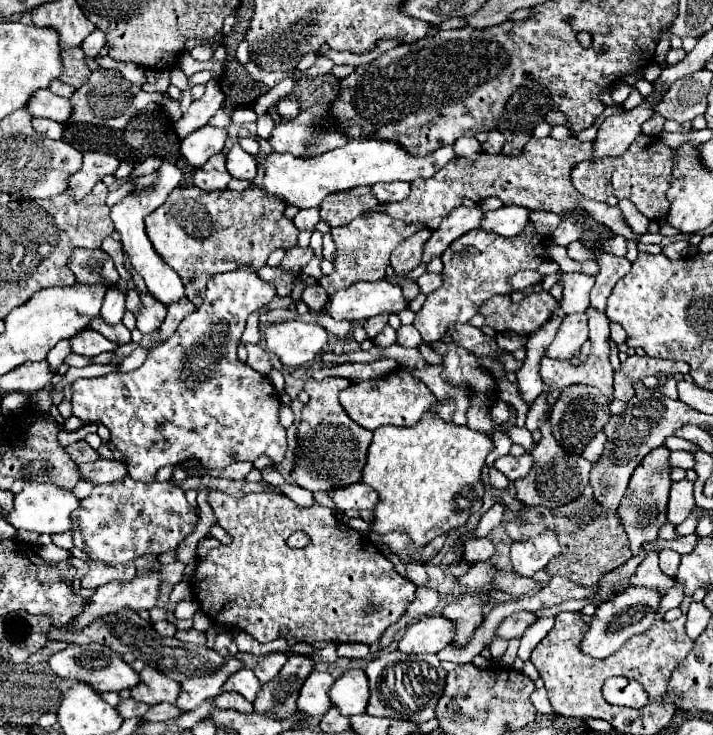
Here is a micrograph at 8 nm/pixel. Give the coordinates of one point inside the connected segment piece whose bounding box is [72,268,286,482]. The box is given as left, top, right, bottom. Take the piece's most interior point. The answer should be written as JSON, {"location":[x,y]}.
{"location":[192,398]}

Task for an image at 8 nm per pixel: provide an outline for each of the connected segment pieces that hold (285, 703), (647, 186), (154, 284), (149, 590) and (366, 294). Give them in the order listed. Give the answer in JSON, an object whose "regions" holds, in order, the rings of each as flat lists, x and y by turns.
{"regions":[[[290,656,286,666,280,674,264,684,256,696,254,712,262,712,274,718,290,718,296,714,296,698,306,680,312,672,314,662,306,656]],[[640,134,630,144,624,156,596,160,596,162,588,162,588,160,580,162,578,166,574,166,570,178,574,188,590,200,606,200,608,196,616,196,618,200,626,198,632,204,636,204,636,208,644,212,644,216,660,220,668,214,670,208,666,200,666,190,670,186,672,170,674,170,674,152,666,148,660,142,660,138,650,138]],[[162,162,162,166,158,168,158,178,156,182,152,184,152,190,154,192,140,192,140,190,134,190,134,192,128,192,118,204,112,206,112,222,116,226,116,230,120,232,120,242,124,246,124,250,128,252,128,258,134,266,134,270,144,278,150,294,160,300,162,304,170,304,174,300,180,300,184,298,184,288,182,288,182,280,180,276,172,270,172,268,166,268,166,264,162,264,162,260,158,260,158,254,154,252,148,236,146,236,146,230,144,230,144,218,154,212,158,206,164,204,166,196,178,186,182,178,182,172,178,170,178,167,170,162]],[[156,570,150,574,136,576,134,580,126,584,106,584,94,592,94,596,88,598,84,610,72,618,72,622,66,626,70,630,84,630,88,624,94,620,106,616,106,614,116,614,122,608,128,610,150,610,158,602,158,588,160,588,160,578]],[[358,282,346,290,334,292,324,310,334,320,366,320,376,316,378,312,392,312,398,314,400,310,408,308,406,300,402,300,400,286,390,282]]]}

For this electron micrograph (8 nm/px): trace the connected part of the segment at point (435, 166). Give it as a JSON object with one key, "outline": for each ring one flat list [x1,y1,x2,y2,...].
{"outline":[[242,138,240,146,256,160,256,178,250,180,250,188,260,188,262,192,284,202,286,206,296,206,302,210,318,206,328,194,350,190,356,186,372,186,376,182,394,182,394,180,412,182,416,178,432,178,440,168,444,168,454,158,452,146,438,148,430,156,418,158,410,156,400,144,386,140,372,140,372,138,350,140,342,148,334,148,330,152,312,158,298,158,292,154,278,154,278,152,260,158,260,146,252,138]]}

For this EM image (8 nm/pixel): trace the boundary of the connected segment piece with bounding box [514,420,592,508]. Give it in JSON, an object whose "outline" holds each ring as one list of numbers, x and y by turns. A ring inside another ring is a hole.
{"outline":[[544,420,542,428,542,440,536,444,536,448,532,450,534,456,534,466,530,470,530,474,522,480,516,480,516,496,524,506,546,506,546,508,556,508,558,504,568,504,570,500,576,500,584,486,588,484,588,474,592,464,588,460,584,460,582,456,572,456,562,452,562,448,558,448,552,432,550,432,550,422]]}

